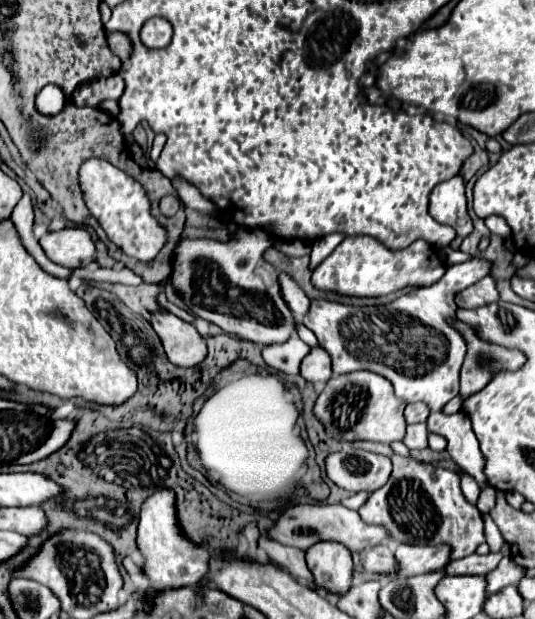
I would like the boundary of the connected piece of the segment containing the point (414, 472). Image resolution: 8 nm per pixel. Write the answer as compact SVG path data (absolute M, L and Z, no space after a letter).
M392 457L392 475L380 491L374 491L366 505L362 505L360 517L366 523L384 525L390 539L414 545L438 545L448 543L452 547L452 559L472 555L480 543L484 543L484 521L479 510L464 499L460 491L460 477L454 471L438 469L432 463L420 463L408 457Z

